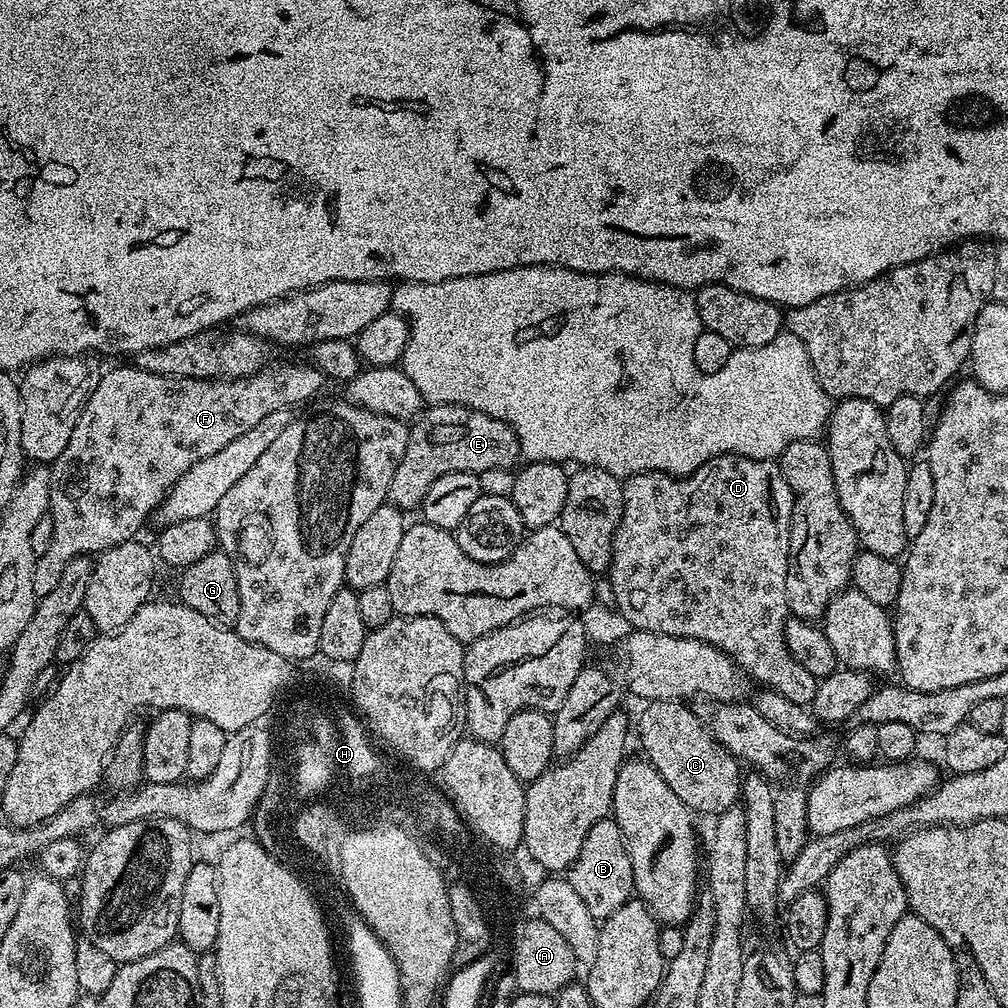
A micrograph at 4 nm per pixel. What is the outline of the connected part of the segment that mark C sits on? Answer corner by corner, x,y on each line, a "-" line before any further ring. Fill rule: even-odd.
649,700
640,712
640,744
644,747
643,755
662,774
662,778
682,798
682,802
693,813
712,812
719,814
735,807
740,799
740,781
742,779
741,761
731,756
717,740
706,730
706,726
693,714
687,703
678,700

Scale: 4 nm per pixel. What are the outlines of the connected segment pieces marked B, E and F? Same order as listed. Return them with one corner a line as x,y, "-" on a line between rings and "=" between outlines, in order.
605,818
590,826
590,834
586,834
582,842
582,850
578,850
578,858
568,869
566,879
570,882
570,886
574,886
582,902
586,902
590,914
600,922
610,914
614,914
618,906
633,899
636,887
634,870
624,835
616,825
615,819
=
433,404
425,407
409,427
406,454
402,454
402,462
398,462
398,470
394,470
394,478
390,478
388,500
401,510
419,509
426,498
426,490
430,490
430,486
434,486
434,482
442,474
451,472
478,474
482,470
512,468
515,460
520,459
520,443
514,430
506,426
506,422
498,418
490,418
490,414
482,414
478,410
461,404
=
305,362
305,364
280,364
277,368
272,367
265,367
257,372
256,375
247,376
245,380
233,380
231,382
226,380
195,380
194,378
159,376
158,374
144,372
141,368
135,366
116,368
113,372
105,371
101,375
98,386
94,386
94,394
90,394
90,398
78,418
78,426
74,426
74,434
70,434
70,442
66,442
66,450
62,450
62,454
58,454
58,458
51,461
50,464
48,474
48,515
52,517
54,522
54,538
50,542
46,554
36,557
36,565
32,571
32,585
34,586
36,597
39,598
50,594
50,590
54,590
54,586
58,586
58,581
62,578
62,570
66,570
66,566
70,566
70,562
74,558
79,556
91,557
93,554
99,554
108,548
113,548
122,542
133,539
137,535
136,531
147,520
150,520
156,509
160,507
160,503
164,501
164,497
174,486
174,482
178,482
178,478
182,478
182,474
186,474
186,470
190,470
190,466
194,466
194,462
198,462
202,458
210,458
212,454
218,454
218,450
222,450
227,444
234,442
234,438
242,438
242,434
246,434
246,430
254,430
254,426
258,426
258,422
262,422
262,418
266,418
266,414
274,414
274,410
297,406
296,404
302,403
303,400
308,400
311,396
318,395
320,387
326,384
324,373
308,362

